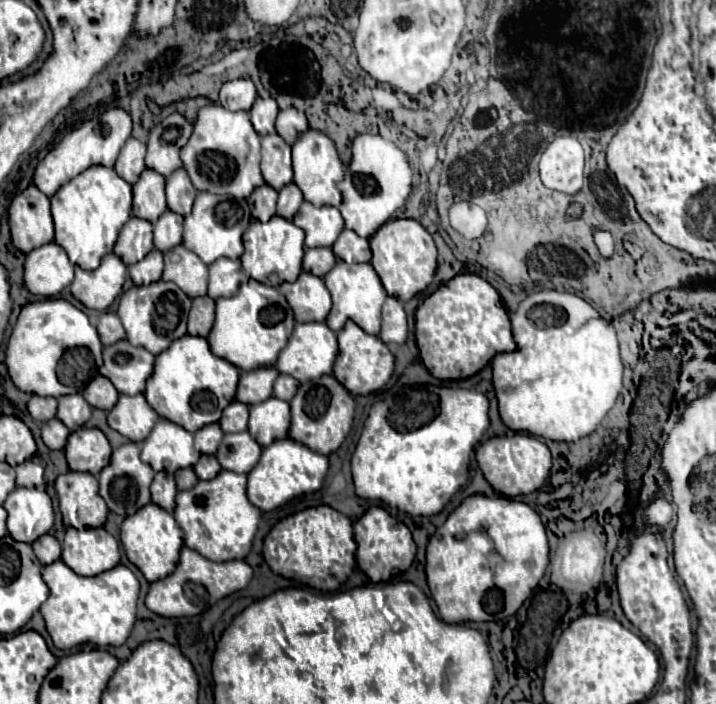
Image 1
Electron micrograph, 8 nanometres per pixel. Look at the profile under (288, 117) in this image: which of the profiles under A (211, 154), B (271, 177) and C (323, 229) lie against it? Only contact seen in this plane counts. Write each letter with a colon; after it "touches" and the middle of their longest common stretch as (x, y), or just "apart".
A: apart
B: touches (283, 139)
C: apart

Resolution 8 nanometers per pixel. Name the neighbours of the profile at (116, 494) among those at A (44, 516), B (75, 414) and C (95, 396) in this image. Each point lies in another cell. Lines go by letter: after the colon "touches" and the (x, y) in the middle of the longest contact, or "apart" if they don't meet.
A: apart
B: apart
C: apart

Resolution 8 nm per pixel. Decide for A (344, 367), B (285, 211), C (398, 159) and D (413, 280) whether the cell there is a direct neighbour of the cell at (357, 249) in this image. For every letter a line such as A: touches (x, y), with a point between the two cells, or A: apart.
A: apart
B: apart
C: touches (356, 233)
D: touches (370, 250)

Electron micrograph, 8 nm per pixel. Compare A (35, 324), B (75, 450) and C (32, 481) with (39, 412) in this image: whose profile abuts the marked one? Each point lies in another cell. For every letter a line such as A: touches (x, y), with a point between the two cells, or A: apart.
A: touches (44, 396)
B: apart
C: apart

